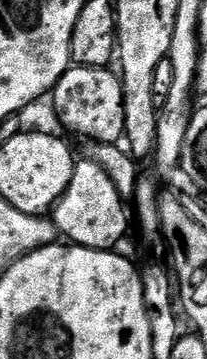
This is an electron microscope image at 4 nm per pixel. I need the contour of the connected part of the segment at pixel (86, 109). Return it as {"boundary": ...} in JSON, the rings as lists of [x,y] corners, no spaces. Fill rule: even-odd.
{"boundary":[[[68,68],[52,90],[51,101],[57,119],[70,132],[85,137],[88,143],[114,145],[124,137],[124,92],[119,76],[111,68]]]}

